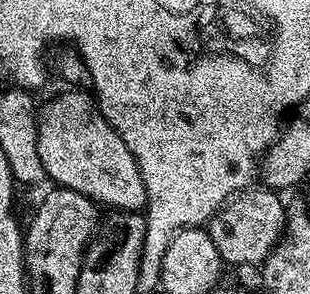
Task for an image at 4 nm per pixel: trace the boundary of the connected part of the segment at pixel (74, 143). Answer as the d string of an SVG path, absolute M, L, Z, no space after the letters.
M80 88L65 91L50 99L36 119L38 154L47 177L57 187L78 192L101 207L112 206L108 208L116 212L143 211L148 197L130 148L104 118L91 93L83 94Z

